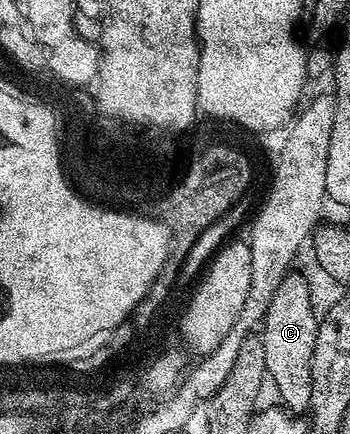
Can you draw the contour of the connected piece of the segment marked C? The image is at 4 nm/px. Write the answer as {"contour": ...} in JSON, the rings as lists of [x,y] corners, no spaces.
{"contour":[[[289,272],[275,290],[260,329],[260,336],[264,345],[266,372],[283,401],[281,404],[291,413],[300,415],[310,409],[313,385],[310,368],[313,365],[314,341],[317,340],[320,319],[314,311],[307,281],[296,272]]]}

